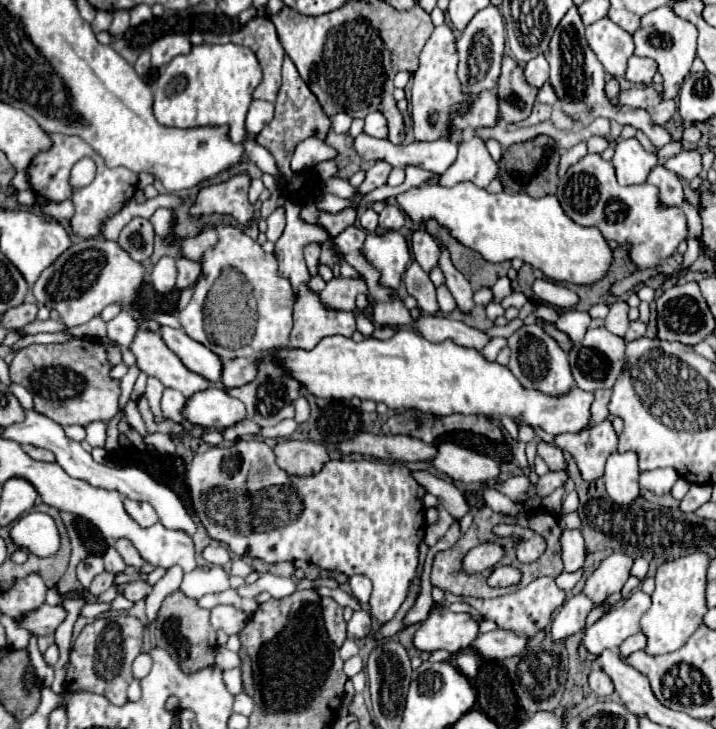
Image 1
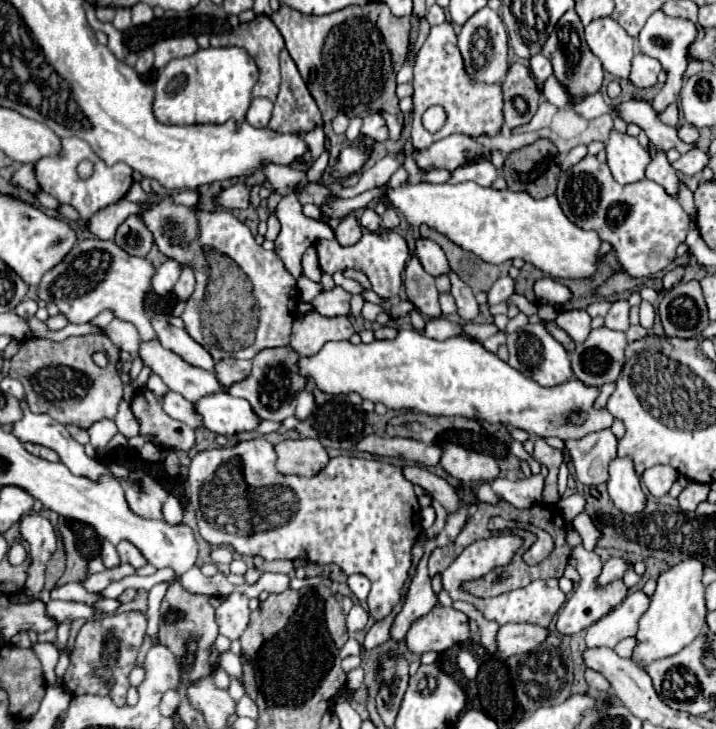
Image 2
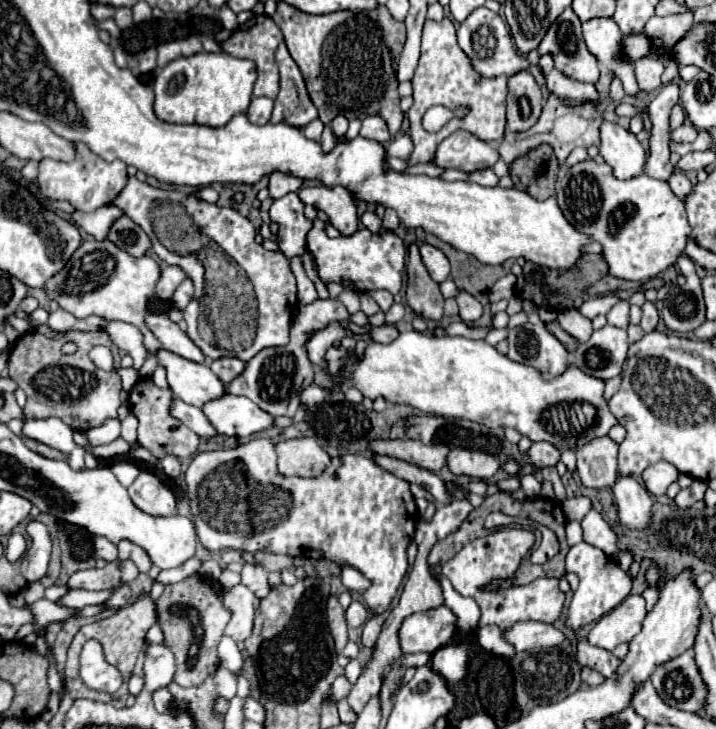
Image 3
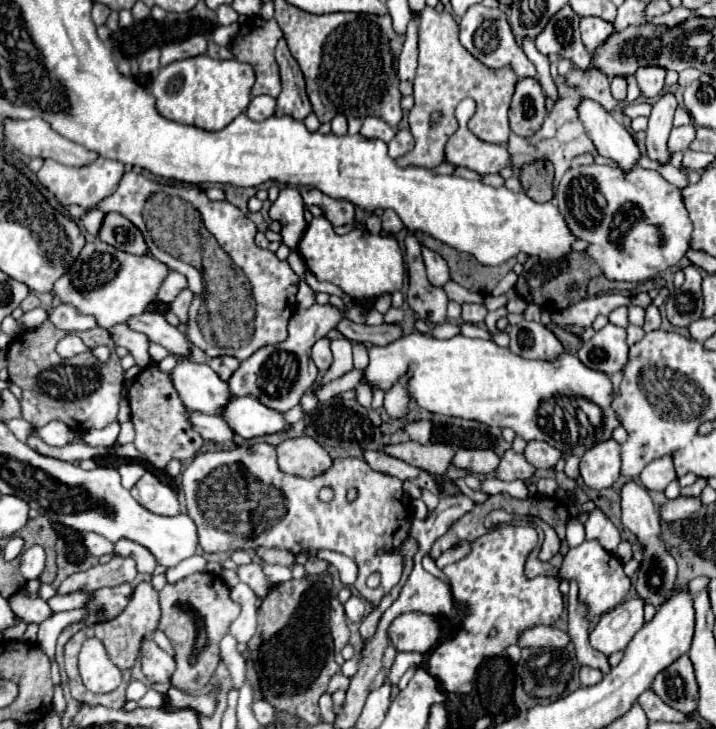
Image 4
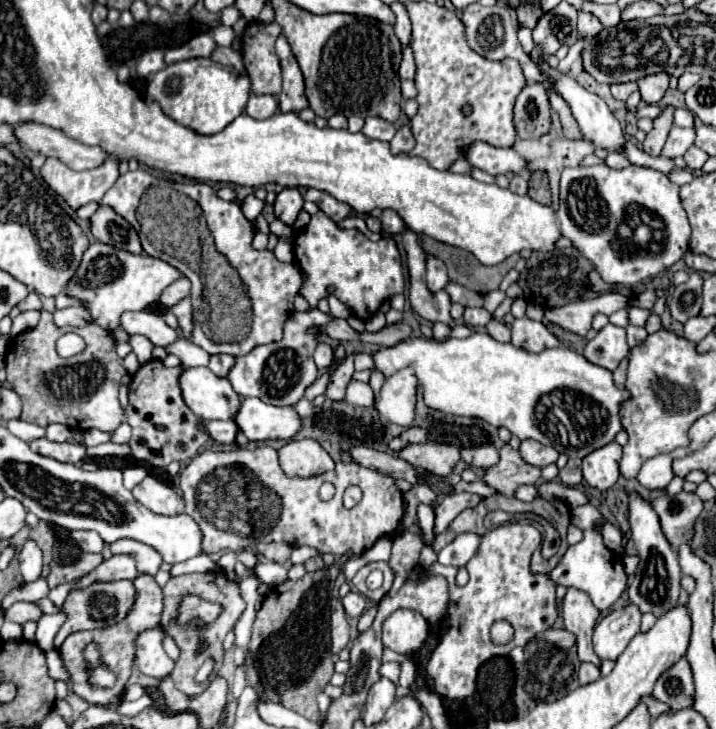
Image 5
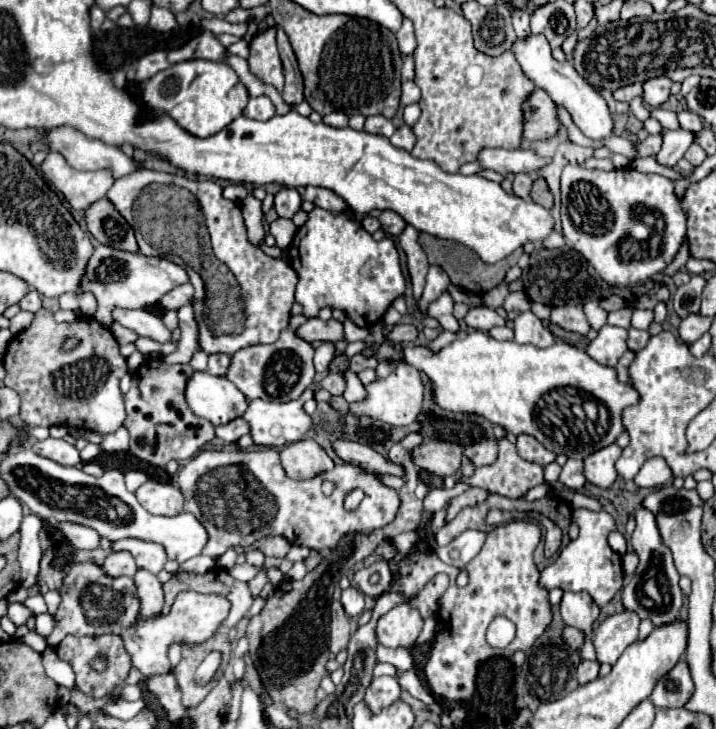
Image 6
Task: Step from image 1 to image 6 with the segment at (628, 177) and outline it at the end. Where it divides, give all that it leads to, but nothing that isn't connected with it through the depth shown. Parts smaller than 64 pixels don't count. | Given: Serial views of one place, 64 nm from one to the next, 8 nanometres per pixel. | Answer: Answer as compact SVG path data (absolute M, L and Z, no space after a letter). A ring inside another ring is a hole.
M530 36L528 40L518 40L516 42L516 58L524 70L524 74L534 80L534 84L538 88L544 88L550 98L556 104L562 104L574 118L576 126L592 140L602 140L614 134L614 118L608 110L606 100L594 90L590 88L590 84L574 70L574 66L570 62L556 62L550 54L550 44L548 40L544 40L544 36Z

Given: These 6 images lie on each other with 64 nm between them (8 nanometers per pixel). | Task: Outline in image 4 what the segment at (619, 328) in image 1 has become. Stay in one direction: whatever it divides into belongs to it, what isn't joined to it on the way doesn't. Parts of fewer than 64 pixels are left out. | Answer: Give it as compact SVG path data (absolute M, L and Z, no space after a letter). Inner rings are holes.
M618 306L616 310L610 312L608 320L610 320L614 326L622 326L622 328L626 328L626 326L628 326L628 308L626 308L626 306Z

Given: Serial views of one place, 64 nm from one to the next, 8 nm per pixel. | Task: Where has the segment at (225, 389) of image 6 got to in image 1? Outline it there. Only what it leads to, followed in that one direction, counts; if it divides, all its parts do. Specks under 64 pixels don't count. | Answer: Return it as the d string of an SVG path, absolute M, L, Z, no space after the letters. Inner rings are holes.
M138 330L130 344L130 350L136 356L136 364L142 372L158 378L168 388L180 390L186 398L210 386L208 380L184 368L182 360L164 344L158 332Z

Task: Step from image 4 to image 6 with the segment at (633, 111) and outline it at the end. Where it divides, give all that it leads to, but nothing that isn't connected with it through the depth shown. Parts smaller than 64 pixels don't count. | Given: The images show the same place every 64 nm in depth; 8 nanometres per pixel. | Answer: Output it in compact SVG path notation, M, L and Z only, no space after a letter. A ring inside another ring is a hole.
M652 108L652 110L650 110L650 116L656 118L666 130L680 128L680 126L678 126L678 120L676 120L676 112L670 112L670 110L664 110L664 108Z

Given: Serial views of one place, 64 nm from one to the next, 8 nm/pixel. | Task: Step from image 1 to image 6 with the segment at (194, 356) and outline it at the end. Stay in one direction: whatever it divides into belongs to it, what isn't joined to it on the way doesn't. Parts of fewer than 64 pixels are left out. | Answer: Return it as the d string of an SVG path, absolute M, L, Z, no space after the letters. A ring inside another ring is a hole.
M116 310L114 320L118 324L122 324L124 328L130 328L138 336L152 338L160 344L172 340L172 332L164 326L162 318L152 314L152 312L146 312L146 310Z

